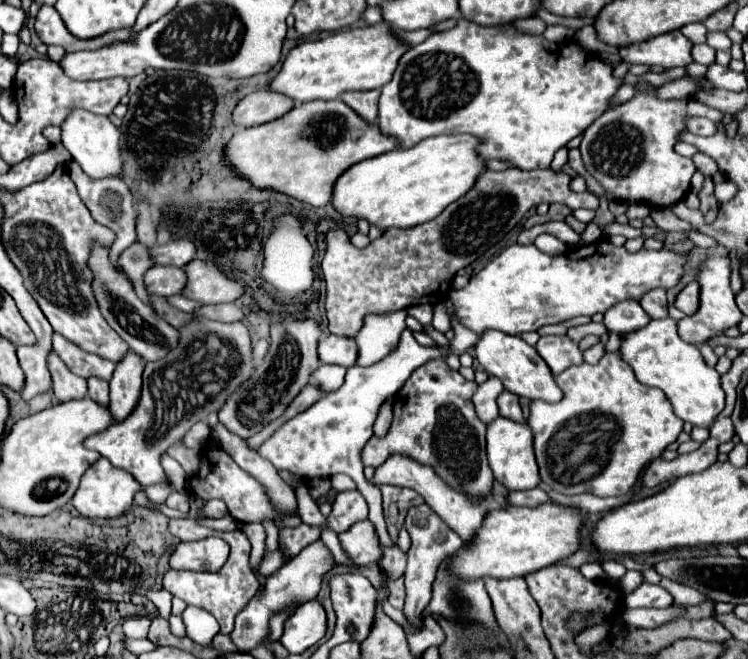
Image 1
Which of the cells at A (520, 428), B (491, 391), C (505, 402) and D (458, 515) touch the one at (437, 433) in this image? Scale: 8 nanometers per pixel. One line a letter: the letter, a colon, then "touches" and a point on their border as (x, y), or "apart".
A: touches (486, 453)
B: touches (474, 407)
C: apart
D: touches (435, 472)

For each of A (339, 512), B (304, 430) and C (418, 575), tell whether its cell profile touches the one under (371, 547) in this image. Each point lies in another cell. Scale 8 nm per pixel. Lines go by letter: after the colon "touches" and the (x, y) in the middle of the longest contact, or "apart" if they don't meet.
A: touches (352, 525)
B: touches (376, 532)
C: apart

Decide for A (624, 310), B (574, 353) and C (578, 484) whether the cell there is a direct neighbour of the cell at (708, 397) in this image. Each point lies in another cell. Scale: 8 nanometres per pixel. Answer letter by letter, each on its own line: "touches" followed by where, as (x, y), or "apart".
A: touches (637, 329)
B: apart
C: touches (650, 386)

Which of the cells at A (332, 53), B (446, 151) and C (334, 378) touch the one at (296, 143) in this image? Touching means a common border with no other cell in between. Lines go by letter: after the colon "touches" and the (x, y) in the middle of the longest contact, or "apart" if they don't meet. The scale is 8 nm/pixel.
A: touches (318, 99)
B: touches (357, 163)
C: apart

